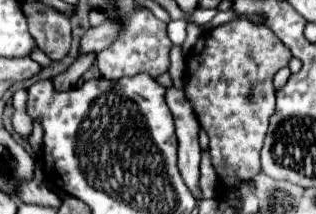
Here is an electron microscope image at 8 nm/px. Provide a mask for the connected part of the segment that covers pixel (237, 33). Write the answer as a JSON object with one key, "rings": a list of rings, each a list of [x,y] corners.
{"rings":[[[235,19],[203,33],[197,45],[187,55],[185,93],[195,107],[199,123],[209,135],[209,153],[219,179],[227,179],[229,183],[235,177],[253,179],[261,171],[259,151],[267,133],[269,117],[275,111],[273,75],[281,67],[287,67],[291,57],[291,51],[279,41],[279,37],[275,37],[275,33],[271,33],[271,29],[267,29],[265,25],[253,25],[245,19]]]}

